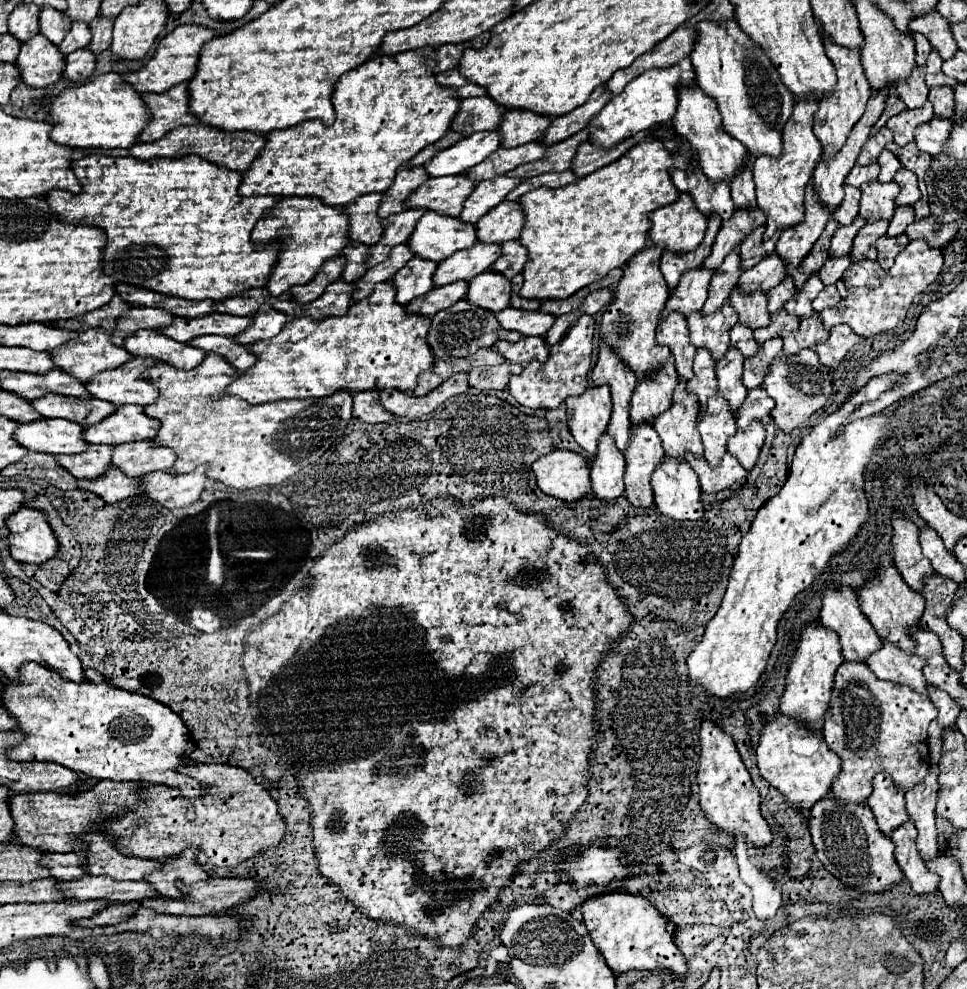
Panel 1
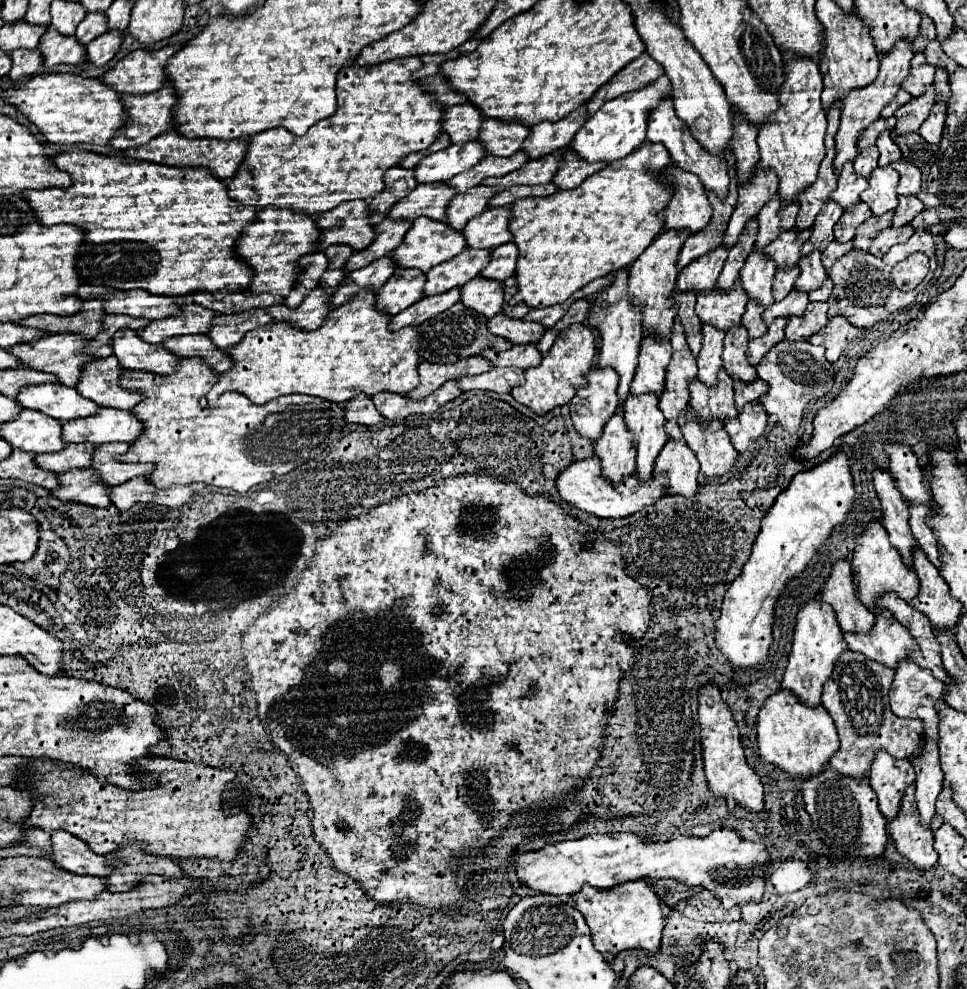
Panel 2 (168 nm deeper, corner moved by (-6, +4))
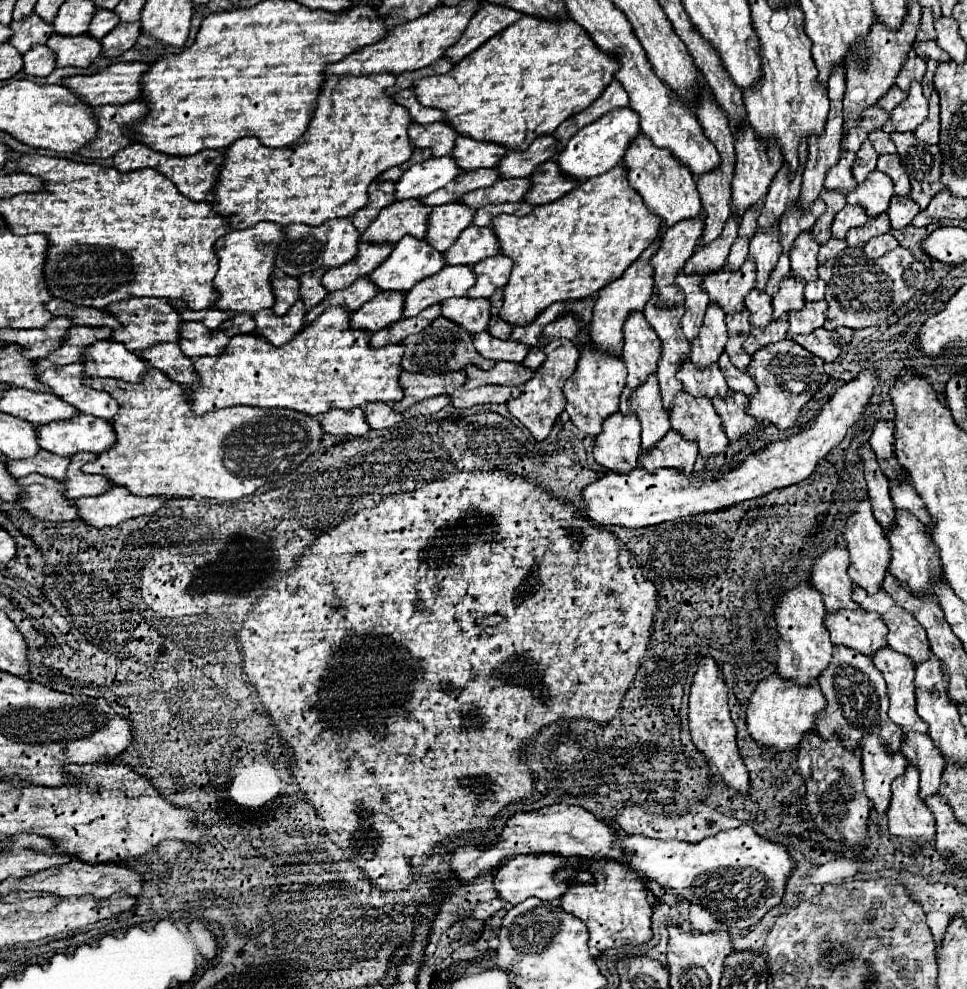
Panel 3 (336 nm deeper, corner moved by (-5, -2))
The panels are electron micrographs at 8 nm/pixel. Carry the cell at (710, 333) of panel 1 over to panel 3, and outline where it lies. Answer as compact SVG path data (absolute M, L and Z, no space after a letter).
M746 259L740 271L730 271L730 267L722 267L722 271L714 275L706 275L702 289L710 295L710 301L718 303L726 315L738 313L744 309L744 297L754 287L754 259Z

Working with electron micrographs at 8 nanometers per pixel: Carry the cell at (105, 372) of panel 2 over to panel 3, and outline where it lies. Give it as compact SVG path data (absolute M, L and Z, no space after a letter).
M82 363L40 371L38 381L46 383L56 397L70 403L80 413L110 421L120 409L118 403L104 391L96 391L96 389L82 385L82 381L84 381Z

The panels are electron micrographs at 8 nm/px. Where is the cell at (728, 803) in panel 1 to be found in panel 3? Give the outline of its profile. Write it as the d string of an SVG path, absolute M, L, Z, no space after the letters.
M700 657L698 659L698 669L692 681L690 689L690 699L688 699L688 721L690 721L690 735L694 745L704 753L704 757L716 765L720 777L736 791L742 795L748 795L750 789L750 779L748 771L740 759L738 747L736 747L736 727L730 719L730 709L726 703L726 683L720 675L718 663L712 657Z

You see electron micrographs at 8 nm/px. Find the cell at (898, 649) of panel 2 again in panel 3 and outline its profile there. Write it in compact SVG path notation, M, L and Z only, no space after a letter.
M862 609L858 611L836 611L828 613L824 625L830 633L834 645L844 645L860 651L862 655L872 655L874 651L886 647L886 631L884 621Z

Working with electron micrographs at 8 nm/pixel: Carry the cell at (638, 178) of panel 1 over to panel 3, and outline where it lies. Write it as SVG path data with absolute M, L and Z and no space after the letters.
M622 165L610 169L606 175L588 179L572 189L572 193L562 199L534 207L524 217L516 215L498 215L494 217L492 229L500 243L500 253L514 261L512 275L504 287L504 305L498 313L510 325L528 325L532 323L546 307L556 301L578 301L592 297L608 283L616 281L660 233L660 223L654 213L638 199L638 191L628 185L626 169Z

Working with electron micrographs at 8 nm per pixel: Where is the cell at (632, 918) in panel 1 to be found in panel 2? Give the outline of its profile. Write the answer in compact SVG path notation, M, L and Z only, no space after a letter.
M629 881L615 885L611 889L595 889L583 887L579 893L573 895L575 907L583 913L595 949L611 963L617 953L625 949L643 949L649 953L657 953L661 949L661 935L665 917L661 911L661 901L655 891L643 881Z

